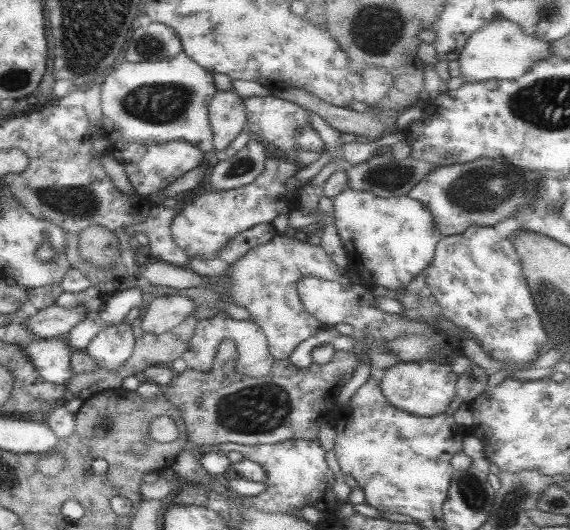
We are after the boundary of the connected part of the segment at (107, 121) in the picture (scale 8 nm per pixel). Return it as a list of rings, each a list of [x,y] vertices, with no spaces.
[[[180,51],[176,56],[158,62],[120,62],[100,84],[99,108],[105,125],[105,133],[122,142],[146,145],[181,141],[196,147],[201,153],[213,149],[212,134],[208,126],[207,107],[216,92],[211,73],[198,66]]]

